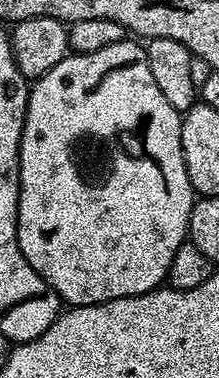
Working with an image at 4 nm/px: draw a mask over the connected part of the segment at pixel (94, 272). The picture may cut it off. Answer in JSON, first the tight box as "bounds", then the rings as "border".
{"bounds":[16,38,194,306],"border":[[[126,38],[122,42],[114,42],[114,46],[106,46],[103,50],[94,50],[94,54],[70,54],[66,58],[62,58],[62,62],[58,62],[58,66],[54,66],[54,70],[42,74],[31,85],[28,93],[28,105],[26,106],[26,118],[22,126],[22,138],[20,139],[20,197],[18,198],[18,222],[16,223],[18,246],[22,250],[26,262],[58,293],[61,301],[63,301],[65,305],[75,306],[81,304],[82,306],[90,306],[91,304],[110,302],[114,298],[130,298],[138,294],[152,292],[155,288],[161,287],[161,285],[167,281],[170,262],[174,262],[174,254],[178,254],[178,250],[186,243],[188,223],[190,222],[190,210],[194,203],[192,183],[186,174],[186,162],[182,154],[182,134],[180,133],[181,119],[181,113],[176,112],[174,106],[170,106],[170,102],[166,102],[162,90],[158,90],[153,76],[150,75],[150,62],[146,62],[144,44],[132,38]]]}

